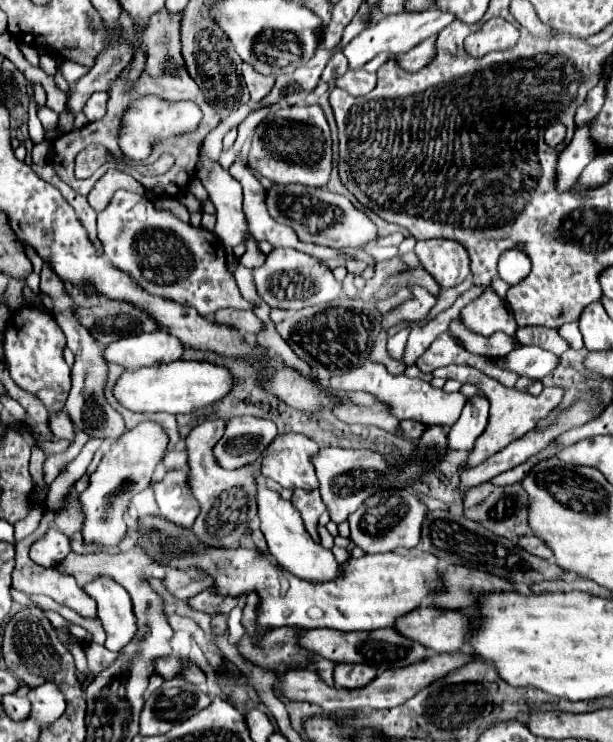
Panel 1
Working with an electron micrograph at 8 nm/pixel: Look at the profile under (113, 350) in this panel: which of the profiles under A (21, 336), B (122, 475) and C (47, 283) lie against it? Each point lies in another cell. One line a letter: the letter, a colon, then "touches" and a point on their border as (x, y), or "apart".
A: apart
B: apart
C: touches (103, 357)

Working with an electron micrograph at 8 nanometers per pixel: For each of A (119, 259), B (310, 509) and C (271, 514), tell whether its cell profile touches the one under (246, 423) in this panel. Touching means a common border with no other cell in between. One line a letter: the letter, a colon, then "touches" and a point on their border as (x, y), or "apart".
A: apart
B: apart
C: apart

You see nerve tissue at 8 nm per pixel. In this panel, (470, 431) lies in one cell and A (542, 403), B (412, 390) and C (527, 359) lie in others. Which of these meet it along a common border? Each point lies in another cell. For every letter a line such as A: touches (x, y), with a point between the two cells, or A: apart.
A: touches (487, 423)
B: touches (460, 414)
C: apart

